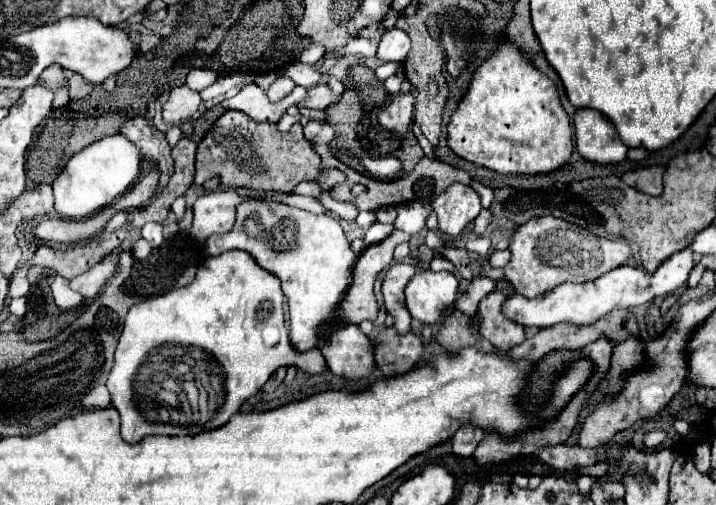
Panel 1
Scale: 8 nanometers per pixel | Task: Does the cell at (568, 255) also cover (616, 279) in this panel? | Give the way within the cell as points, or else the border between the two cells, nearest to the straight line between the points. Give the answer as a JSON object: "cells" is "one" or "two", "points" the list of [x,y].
{"cells":"two","points":[[534,298],[549,292],[549,290],[553,290],[559,284],[567,282],[582,284],[596,280],[608,274],[611,270],[631,262]]}

